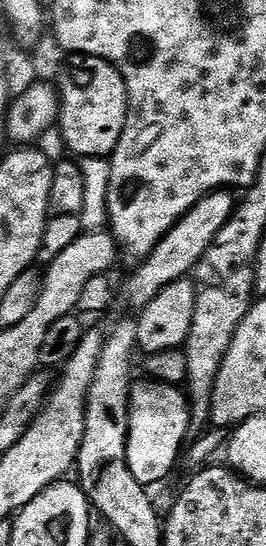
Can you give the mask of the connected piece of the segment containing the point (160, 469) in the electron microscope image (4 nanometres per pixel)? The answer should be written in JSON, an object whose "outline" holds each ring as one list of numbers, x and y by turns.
{"outline":[[136,383,131,390,127,461,129,470,133,470,133,478,137,478,139,484,152,486,161,483,174,470,178,460,180,463,187,440,191,409,186,395,178,387,146,383]]}

